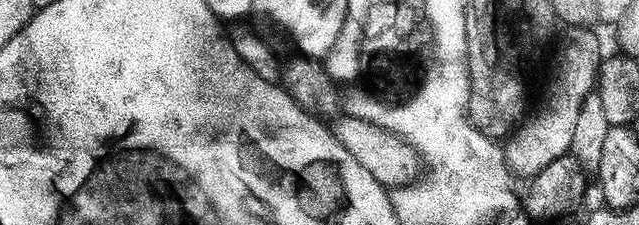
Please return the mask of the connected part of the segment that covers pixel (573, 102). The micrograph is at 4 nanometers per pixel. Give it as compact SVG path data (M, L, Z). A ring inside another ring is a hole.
M578 29L573 32L570 44L562 51L562 60L558 63L558 72L550 83L550 92L538 112L531 114L528 121L514 132L505 144L506 165L515 176L539 175L552 161L570 154L572 137L576 133L576 124L580 117L580 109L584 109L584 101L595 94L598 72L602 70L604 54L602 43L590 29Z

